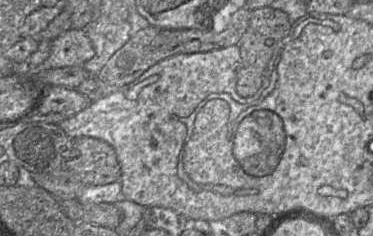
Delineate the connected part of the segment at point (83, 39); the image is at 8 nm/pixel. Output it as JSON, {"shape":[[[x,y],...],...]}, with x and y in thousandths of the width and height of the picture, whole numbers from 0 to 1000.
{"shape":[[[185,123],[145,169],[115,288],[220,280],[255,233],[255,208],[228,123]]]}

